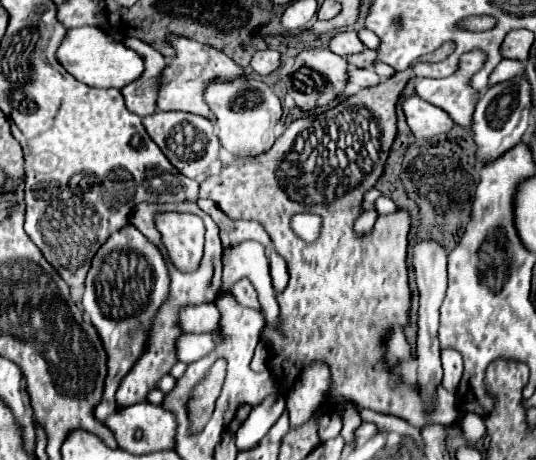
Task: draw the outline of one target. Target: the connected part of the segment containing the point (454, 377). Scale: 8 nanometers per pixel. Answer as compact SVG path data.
M442 350L442 368L444 368L442 378L444 390L456 392L456 386L462 378L462 356L456 350Z

